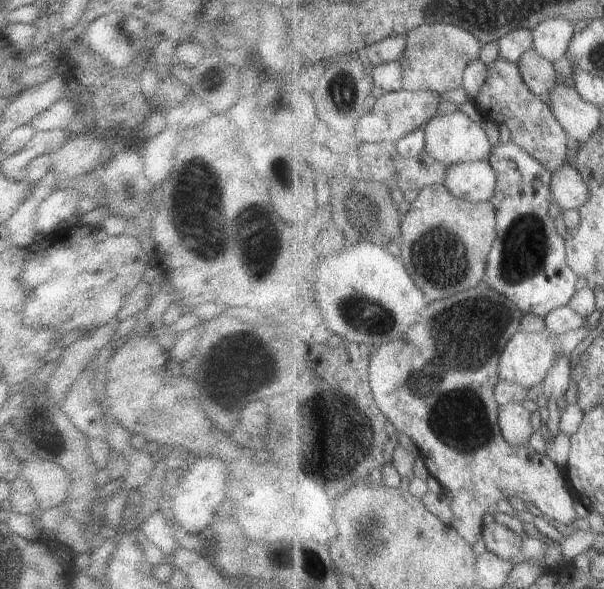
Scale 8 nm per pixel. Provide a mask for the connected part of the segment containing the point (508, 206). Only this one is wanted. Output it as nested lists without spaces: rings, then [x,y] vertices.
[[[500,141],[496,144],[489,162],[496,169],[499,178],[498,189],[491,199],[496,209],[497,239],[496,245],[492,247],[492,257],[488,257],[488,273],[484,275],[483,284],[504,293],[510,301],[514,301],[520,307],[523,314],[545,317],[556,307],[569,304],[577,293],[576,279],[578,279],[575,270],[568,265],[566,237],[558,233],[555,219],[552,219],[548,213],[552,197],[553,174],[536,157],[528,155],[528,151],[524,151],[514,141],[509,143]]]

